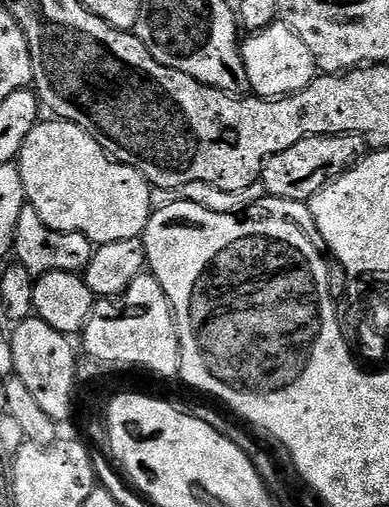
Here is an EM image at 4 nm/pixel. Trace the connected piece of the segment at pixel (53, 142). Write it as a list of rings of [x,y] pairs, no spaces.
[[[43,120],[34,126],[33,131],[24,139],[24,147],[16,162],[24,183],[27,202],[34,208],[36,215],[40,215],[40,219],[44,219],[48,227],[56,231],[84,235],[95,246],[141,237],[146,232],[152,212],[150,182],[144,179],[144,175],[140,175],[140,171],[109,157],[100,147],[100,143],[96,143],[96,139],[88,135],[86,129],[67,121],[49,120]]]

